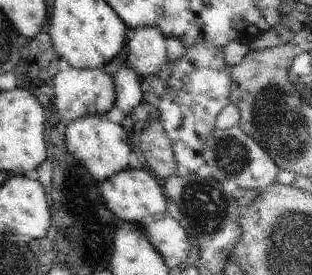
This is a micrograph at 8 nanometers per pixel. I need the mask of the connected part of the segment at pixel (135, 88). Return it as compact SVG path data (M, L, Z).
M126 63L113 76L116 90L116 106L120 107L125 116L131 114L134 109L141 104L143 93L141 83L144 78L136 74L134 68L130 68Z

